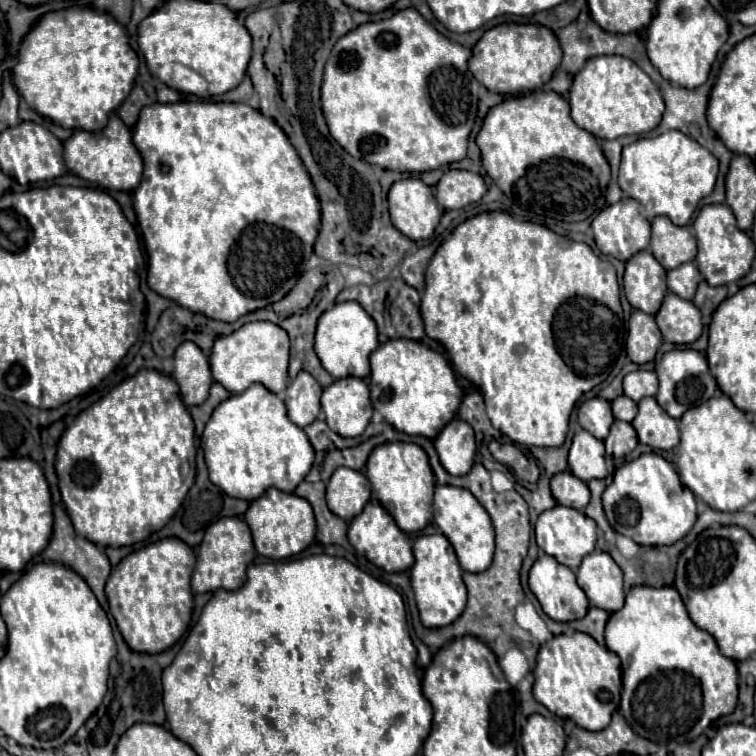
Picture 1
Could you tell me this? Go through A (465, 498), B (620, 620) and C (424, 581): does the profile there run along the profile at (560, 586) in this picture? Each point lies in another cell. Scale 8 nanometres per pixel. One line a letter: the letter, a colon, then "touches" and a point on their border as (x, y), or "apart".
A: apart
B: apart
C: apart

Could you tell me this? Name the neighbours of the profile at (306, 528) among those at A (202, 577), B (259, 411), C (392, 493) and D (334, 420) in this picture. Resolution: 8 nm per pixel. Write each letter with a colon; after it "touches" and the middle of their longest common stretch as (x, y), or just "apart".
A: touches (251, 534)
B: touches (274, 488)
C: apart
D: apart

